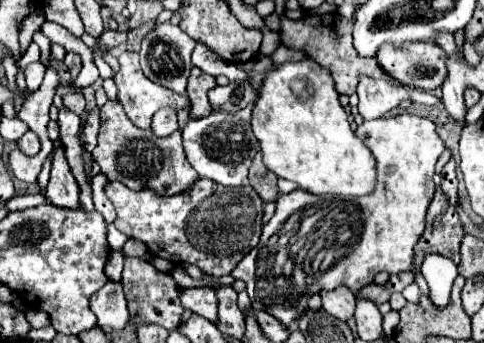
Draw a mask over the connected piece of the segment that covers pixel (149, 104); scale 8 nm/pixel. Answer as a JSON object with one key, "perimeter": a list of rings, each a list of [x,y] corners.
{"perimeter":[[[125,50],[117,60],[119,60],[119,72],[113,76],[113,80],[115,80],[117,88],[119,88],[117,98],[119,98],[119,104],[123,106],[125,114],[127,114],[127,118],[129,118],[137,128],[149,128],[149,126],[151,126],[151,118],[153,118],[153,114],[155,114],[159,108],[171,106],[173,110],[181,110],[181,108],[189,106],[189,98],[187,98],[187,96],[175,94],[175,92],[169,90],[169,88],[163,88],[163,86],[151,82],[151,80],[143,74],[143,70],[141,70],[141,66],[139,66],[139,54],[137,54],[137,52]]]}

